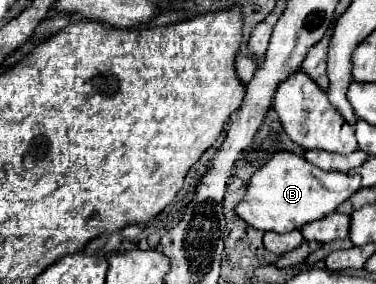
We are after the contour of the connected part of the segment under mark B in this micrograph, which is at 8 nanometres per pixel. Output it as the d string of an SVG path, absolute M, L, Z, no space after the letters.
M278 151L264 167L260 167L246 187L244 199L236 205L236 213L242 221L260 231L288 233L300 229L306 223L322 219L336 211L336 207L352 197L360 189L358 175L322 171L290 151Z

